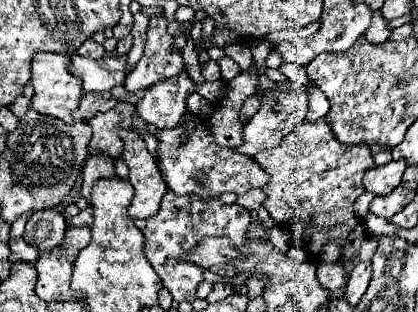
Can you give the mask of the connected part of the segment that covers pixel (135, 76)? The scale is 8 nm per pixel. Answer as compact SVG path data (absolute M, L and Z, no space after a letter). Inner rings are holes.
M164 17L150 19L144 57L126 79L128 93L136 93L184 71L182 53L174 49L174 37L166 33L166 25L168 21Z

